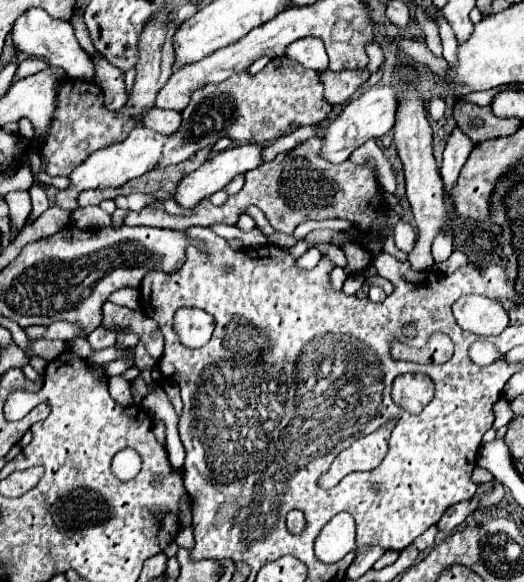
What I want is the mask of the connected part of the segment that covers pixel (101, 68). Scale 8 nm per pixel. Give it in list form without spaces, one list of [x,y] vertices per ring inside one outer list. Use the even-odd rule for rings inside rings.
[[[99,60],[99,62],[95,62],[95,66],[97,66],[97,78],[95,80],[103,88],[105,106],[109,106],[111,112],[121,110],[127,104],[123,72],[117,70],[113,64],[109,64],[107,60]]]

